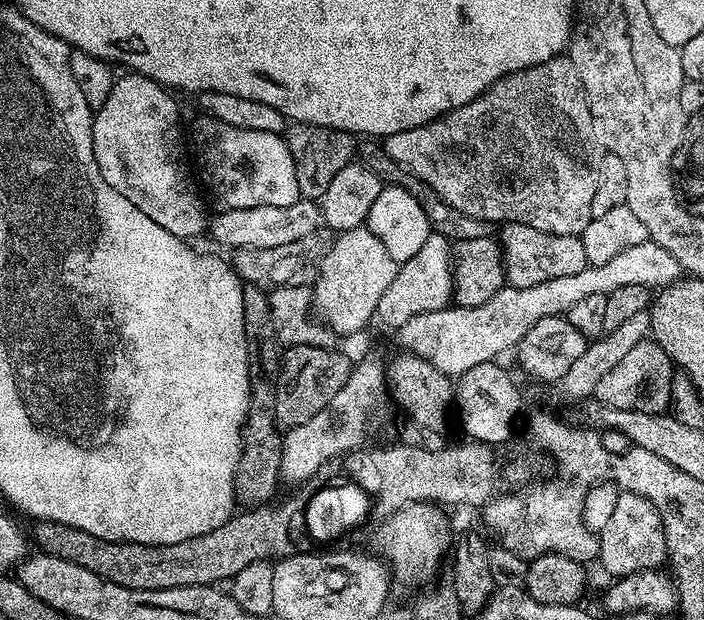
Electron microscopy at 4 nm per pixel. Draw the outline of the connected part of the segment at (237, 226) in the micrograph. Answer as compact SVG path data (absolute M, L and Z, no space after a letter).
M298 198L290 206L254 206L246 210L220 210L217 216L210 220L210 232L212 228L212 236L220 244L225 244L228 250L237 248L249 248L250 246L258 246L265 248L266 246L287 246L289 242L298 242L298 238L306 238L313 235L321 227L321 205L315 200L305 200Z

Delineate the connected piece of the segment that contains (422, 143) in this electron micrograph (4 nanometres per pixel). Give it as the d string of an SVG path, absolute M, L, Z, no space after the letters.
M561 54L550 58L541 64L530 66L521 72L512 72L508 76L503 76L498 82L494 82L491 87L482 93L478 98L474 98L471 102L464 104L461 107L455 108L450 112L445 112L437 120L430 120L428 124L422 126L414 126L414 130L402 130L398 134L390 134L383 137L382 146L386 150L386 154L390 154L390 158L394 158L394 162L398 162L398 166L405 168L410 174L414 174L414 178L422 178L422 182L426 182L426 186L430 186L434 190L434 194L438 194L438 198L442 198L442 202L446 202L446 206L454 206L454 210L462 210L462 214L470 214L470 218L478 218L479 220L486 220L496 226L503 226L506 224L525 224L534 230L542 230L550 234L558 234L559 236L579 236L580 233L586 230L586 226L592 221L592 207L594 206L594 190L598 190L598 174L596 169L598 167L597 153L592 153L592 132L594 136L594 125L592 123L592 111L588 105L588 99L584 93L582 86L582 78L578 78L578 70L574 70L574 62L567 54Z

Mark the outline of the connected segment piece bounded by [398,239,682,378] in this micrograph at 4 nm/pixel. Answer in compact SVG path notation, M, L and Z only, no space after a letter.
M653 240L638 242L638 246L629 246L627 250L622 250L610 262L603 266L589 264L587 268L578 270L578 274L566 274L562 278L550 278L550 282L538 282L538 286L526 286L525 288L514 288L505 286L498 290L488 302L480 306L470 306L463 308L459 306L449 306L442 310L434 310L426 314L414 314L398 329L400 336L399 347L405 352L413 352L418 358L430 362L430 366L438 366L442 374L458 378L470 366L482 366L482 362L493 362L509 348L515 349L520 343L520 339L534 326L534 322L542 322L542 318L551 316L564 316L570 306L575 306L582 298L587 298L590 294L610 295L614 290L622 286L646 286L650 290L659 290L668 287L669 284L681 279L682 269L678 258L670 254L670 250L662 250Z

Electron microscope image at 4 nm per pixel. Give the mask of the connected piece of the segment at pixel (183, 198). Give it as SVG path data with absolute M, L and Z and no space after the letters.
M129 71L128 76L117 75L112 81L110 98L102 102L102 106L95 109L92 118L92 145L94 158L98 162L98 170L102 178L122 198L134 202L146 218L154 218L162 230L170 230L180 240L191 241L200 231L205 231L204 204L188 177L188 168L184 165L184 144L180 141L180 108L171 91L152 80L149 76L141 76L138 72Z

